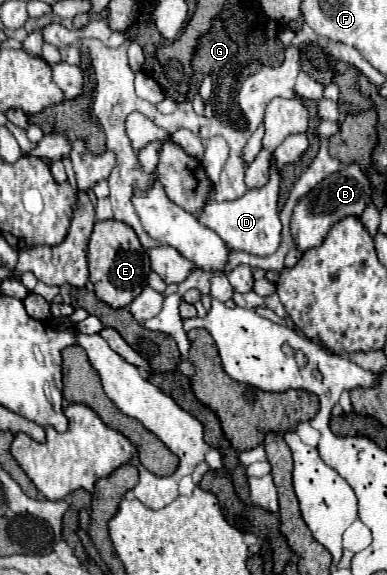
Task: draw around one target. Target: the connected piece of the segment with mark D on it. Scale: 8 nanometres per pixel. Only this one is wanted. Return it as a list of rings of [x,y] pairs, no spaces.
[[[270,165],[270,181],[262,189],[250,189],[240,199],[234,201],[208,201],[202,213],[198,215],[200,223],[208,229],[216,231],[220,239],[234,251],[246,251],[252,255],[272,255],[280,247],[282,239],[282,223],[278,217],[276,201],[278,201],[278,185],[280,185],[280,171],[278,167]]]

